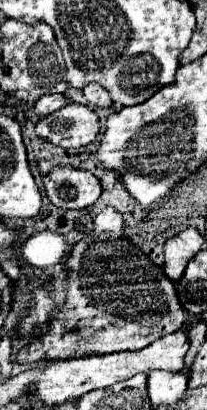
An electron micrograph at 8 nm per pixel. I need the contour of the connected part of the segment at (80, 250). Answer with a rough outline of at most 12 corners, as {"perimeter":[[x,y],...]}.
{"perimeter":[[106,206],[18,364],[140,350],[186,314]]}

